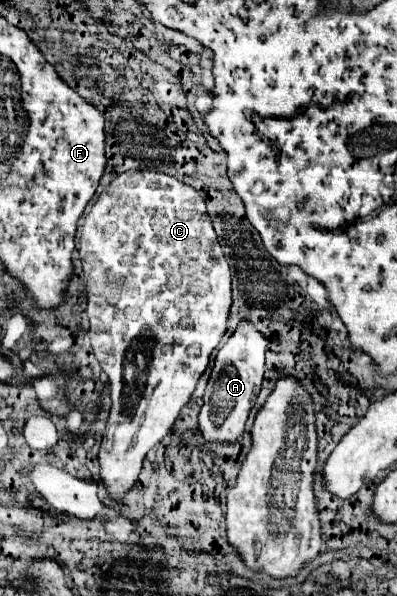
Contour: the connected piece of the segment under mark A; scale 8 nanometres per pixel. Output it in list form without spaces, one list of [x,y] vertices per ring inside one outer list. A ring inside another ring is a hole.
[[[241,320],[237,330],[229,336],[227,344],[217,352],[215,366],[211,370],[205,404],[199,412],[199,430],[211,442],[233,442],[243,434],[249,410],[259,396],[263,372],[265,372],[265,350],[269,338],[263,336],[253,322]]]

